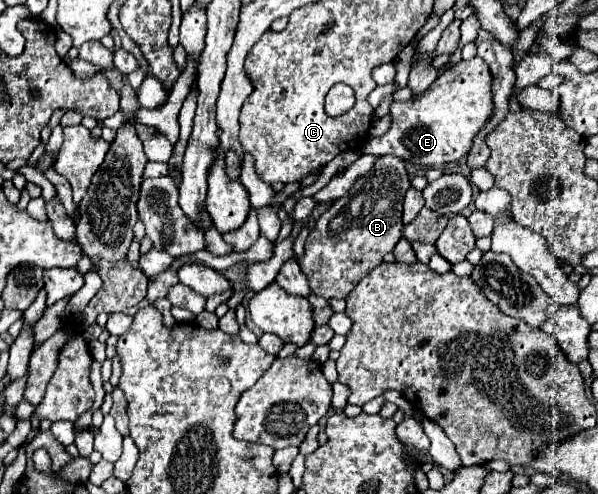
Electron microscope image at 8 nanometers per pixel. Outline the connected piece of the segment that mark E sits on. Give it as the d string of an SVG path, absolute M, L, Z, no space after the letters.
M482 57L460 61L450 71L438 75L438 79L422 93L404 103L390 105L390 129L382 137L366 139L364 153L370 155L398 155L404 161L440 167L444 163L458 161L468 155L474 135L490 119L494 103L490 93L492 75Z

